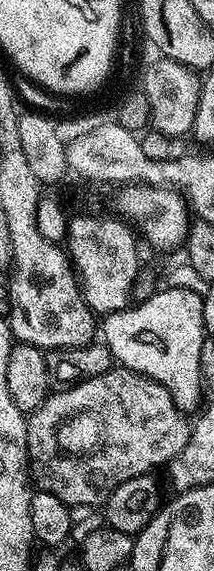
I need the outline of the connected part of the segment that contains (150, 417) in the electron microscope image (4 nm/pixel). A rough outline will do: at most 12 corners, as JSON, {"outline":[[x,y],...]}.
{"outline":[[111,368],[26,420],[37,489],[101,507],[165,467],[191,423]]}

